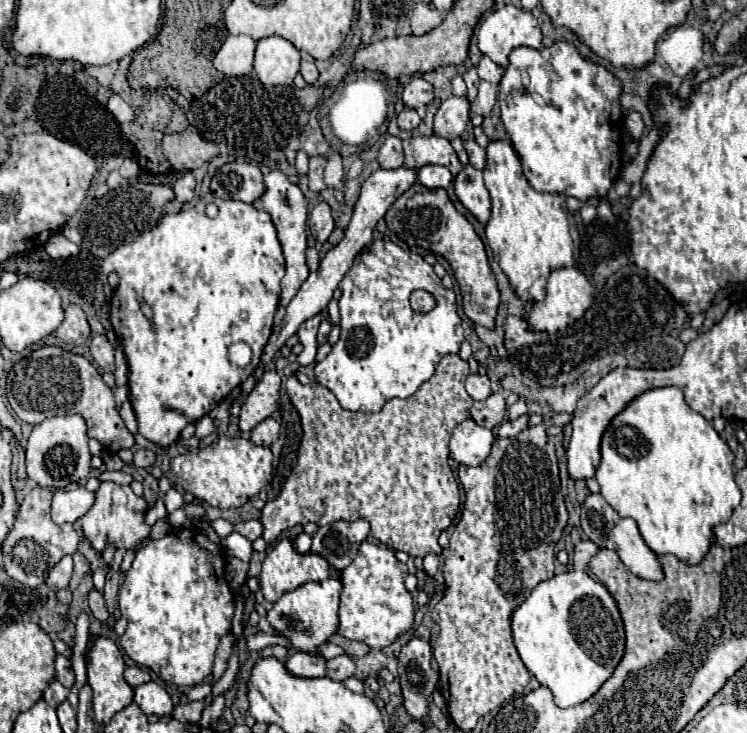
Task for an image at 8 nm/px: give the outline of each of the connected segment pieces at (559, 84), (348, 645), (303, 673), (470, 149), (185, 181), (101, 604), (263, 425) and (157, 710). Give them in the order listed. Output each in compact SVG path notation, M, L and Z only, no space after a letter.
M553 43L541 51L531 47L517 47L511 51L509 67L499 83L499 107L501 121L505 125L507 135L513 141L513 147L521 159L523 173L529 185L543 193L559 193L571 195L581 201L591 197L605 197L609 187L619 179L621 171L621 129L623 129L623 113L619 105L621 83L605 69L599 67L579 55L579 51L571 43Z
M339 633L331 635L331 643L339 645L339 647L341 647L347 655L351 655L351 657L363 657L363 655L367 655L367 651L369 651L369 647L367 647L365 643L353 641L353 639L345 639L345 637L341 637Z
M295 651L289 661L287 669L297 677L325 677L325 657L323 655L307 655L305 651Z
M475 139L465 141L465 149L467 149L467 155L469 155L469 163L471 163L475 169L483 169L485 163L487 163L487 153L485 153L485 149L479 147Z
M185 173L183 177L179 177L173 185L173 191L175 191L175 201L179 203L189 203L195 195L195 179L191 173Z
M91 589L89 591L89 607L93 611L93 615L99 619L99 621L105 621L109 617L107 609L105 609L105 601L103 601L103 595L97 591L97 589Z
M269 417L269 419L265 419L265 421L261 421L253 431L251 431L251 441L255 443L255 445L271 445L273 441L277 441L277 437L279 437L279 423L273 419L273 417Z
M155 681L135 687L135 703L141 707L141 711L145 715L165 717L165 715L173 713L173 701L171 701L169 693Z

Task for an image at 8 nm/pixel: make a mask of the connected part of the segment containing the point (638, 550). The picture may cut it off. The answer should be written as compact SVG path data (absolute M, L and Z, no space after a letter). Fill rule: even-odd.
M589 495L581 507L581 529L583 533L601 549L611 549L615 551L621 561L625 563L625 567L647 581L659 581L663 579L663 569L659 567L659 559L657 555L647 547L647 543L643 541L637 523L633 519L623 519L619 517L619 513L601 497L601 495Z

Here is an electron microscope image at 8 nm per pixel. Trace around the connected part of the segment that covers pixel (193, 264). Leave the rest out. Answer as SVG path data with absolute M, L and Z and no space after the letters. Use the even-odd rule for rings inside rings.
M207 193L205 197L201 197L193 207L187 207L187 209L181 209L179 213L167 213L159 225L155 225L149 233L143 233L139 239L135 239L133 243L129 245L123 245L119 249L115 249L109 257L105 257L101 261L101 269L105 275L109 275L111 271L117 271L121 281L119 281L119 287L113 291L113 299L111 299L111 323L113 323L113 329L115 329L115 335L117 339L121 341L123 349L125 349L125 355L127 355L127 361L129 361L129 399L131 399L131 405L133 405L133 411L137 415L137 423L139 423L139 433L157 443L157 445L173 445L179 441L179 433L189 425L189 423L195 423L199 421L203 415L207 415L211 409L211 405L215 403L221 403L237 385L241 385L249 375L251 371L257 367L259 363L259 357L263 353L263 347L265 343L269 341L271 337L271 331L273 331L273 315L275 315L275 309L279 305L279 297L281 297L281 279L285 275L285 259L283 259L283 253L281 253L281 243L277 239L277 231L273 227L273 221L269 217L269 213L265 211L257 211L253 205L247 205L243 201L223 201L211 193ZM207 203L215 203L219 207L219 215L215 219L209 219L205 215L205 205ZM141 303L149 305L151 311L153 311L153 317L147 319L141 311ZM233 341L245 341L251 349L253 349L253 359L247 367L236 367L229 362L227 357L227 351L229 351L229 345Z

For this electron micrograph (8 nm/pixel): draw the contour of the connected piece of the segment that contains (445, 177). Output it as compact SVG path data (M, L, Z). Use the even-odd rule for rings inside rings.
M425 165L419 169L419 183L425 185L427 189L435 189L435 187L449 187L451 185L451 173L447 167L443 165Z

